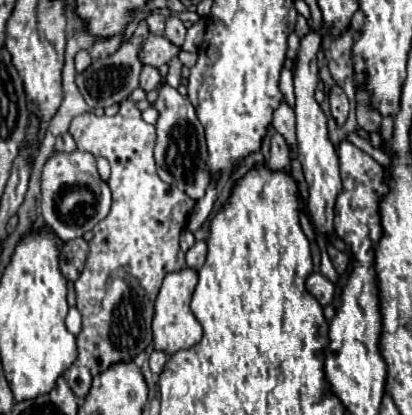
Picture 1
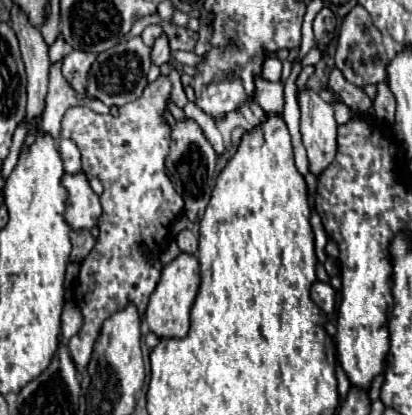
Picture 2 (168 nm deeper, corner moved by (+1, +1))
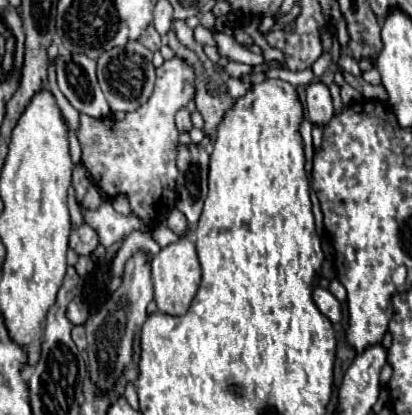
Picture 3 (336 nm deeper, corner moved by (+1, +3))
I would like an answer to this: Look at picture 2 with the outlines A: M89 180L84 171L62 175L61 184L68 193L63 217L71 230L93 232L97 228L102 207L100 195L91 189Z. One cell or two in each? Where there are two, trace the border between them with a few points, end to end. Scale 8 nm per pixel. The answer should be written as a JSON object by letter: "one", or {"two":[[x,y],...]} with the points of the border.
{"A":"one"}

